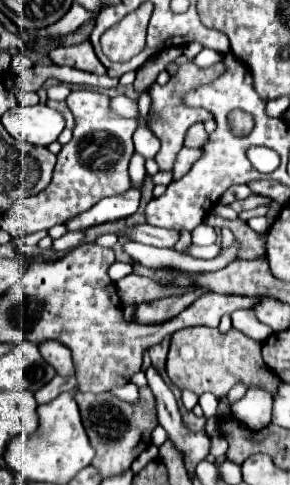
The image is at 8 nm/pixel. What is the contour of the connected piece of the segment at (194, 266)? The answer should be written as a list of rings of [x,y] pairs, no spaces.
[[[235,240],[227,252],[219,254],[213,260],[201,260],[201,258],[193,258],[189,254],[177,252],[177,250],[167,250],[167,248],[153,248],[153,246],[145,246],[139,242],[125,242],[123,250],[139,264],[147,266],[147,268],[175,268],[175,270],[185,270],[185,272],[213,272],[219,268],[225,268],[229,262],[239,260],[239,250],[241,250],[241,242]]]

